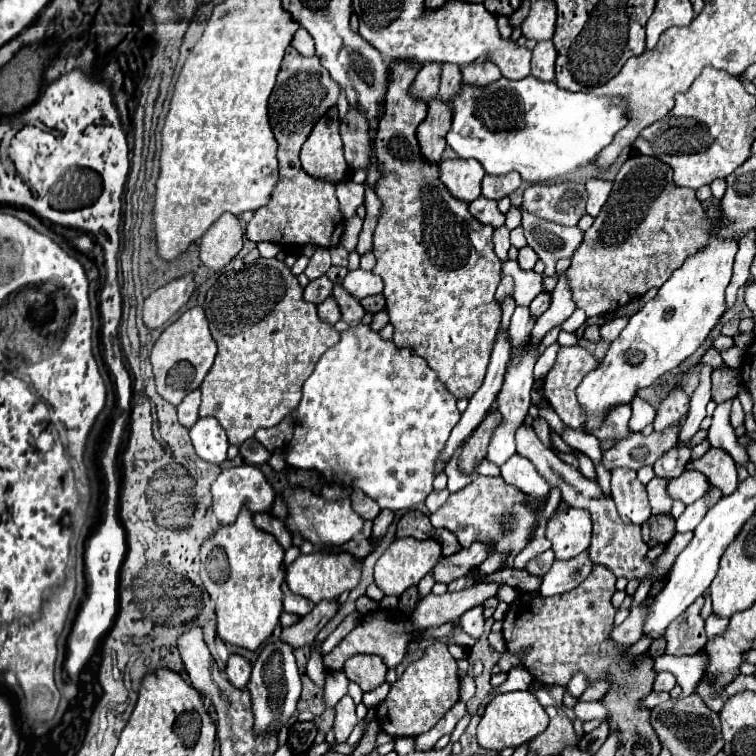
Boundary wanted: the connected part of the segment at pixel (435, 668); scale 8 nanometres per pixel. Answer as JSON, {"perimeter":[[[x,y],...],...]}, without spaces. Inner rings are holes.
{"perimeter":[[[443,642],[429,646],[423,656],[411,662],[403,676],[391,686],[387,698],[375,708],[377,722],[383,732],[393,738],[399,736],[419,736],[431,730],[445,712],[459,700],[459,668],[457,660],[449,654]]]}

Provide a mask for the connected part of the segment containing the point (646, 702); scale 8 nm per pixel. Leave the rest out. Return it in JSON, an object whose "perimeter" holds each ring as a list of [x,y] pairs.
{"perimeter":[[[651,692],[651,694],[647,694],[647,698],[641,700],[641,708],[651,710],[651,708],[655,708],[657,704],[665,702],[665,700],[669,700],[669,694],[667,694],[667,692]]]}

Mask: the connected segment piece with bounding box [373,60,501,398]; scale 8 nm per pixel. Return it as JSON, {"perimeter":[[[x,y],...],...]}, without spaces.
{"perimeter":[[[391,60],[391,84],[389,84],[389,92],[387,92],[387,100],[385,100],[385,114],[383,114],[383,120],[379,122],[379,136],[375,140],[375,154],[379,156],[379,164],[383,164],[383,168],[387,168],[387,176],[383,176],[383,184],[379,184],[379,188],[375,188],[381,204],[383,204],[383,216],[379,218],[377,222],[377,228],[375,228],[375,234],[373,234],[373,252],[375,252],[375,258],[377,258],[377,264],[373,268],[375,274],[379,274],[383,278],[383,296],[387,300],[387,314],[389,314],[389,322],[393,324],[395,328],[395,334],[393,334],[393,342],[395,346],[399,348],[411,348],[413,354],[421,356],[427,360],[429,368],[435,370],[435,374],[443,380],[443,384],[447,386],[447,390],[457,396],[457,398],[471,398],[483,384],[483,376],[485,376],[485,370],[487,370],[487,364],[489,364],[489,356],[491,356],[491,348],[493,348],[493,342],[495,342],[495,336],[497,336],[497,330],[499,330],[499,324],[501,324],[501,308],[499,304],[495,304],[495,288],[501,280],[501,260],[495,256],[495,250],[493,250],[493,228],[491,226],[483,226],[479,224],[467,210],[467,204],[463,204],[461,200],[455,200],[447,188],[443,188],[439,184],[439,166],[433,166],[433,164],[427,164],[427,160],[423,160],[421,152],[419,152],[419,144],[417,144],[417,126],[423,122],[425,114],[427,114],[427,104],[419,98],[415,98],[409,88],[417,76],[417,72],[421,70],[421,62],[417,60]]]}

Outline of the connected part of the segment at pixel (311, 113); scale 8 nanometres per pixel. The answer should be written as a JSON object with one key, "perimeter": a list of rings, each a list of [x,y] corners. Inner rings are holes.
{"perimeter":[[[295,48],[285,50],[285,58],[281,62],[281,70],[277,74],[277,90],[273,90],[269,98],[269,124],[273,128],[275,140],[279,144],[279,180],[271,192],[271,200],[267,208],[259,208],[251,222],[247,224],[247,238],[255,244],[273,242],[279,246],[305,246],[315,244],[321,248],[333,248],[341,242],[345,218],[339,212],[335,184],[315,180],[309,176],[299,162],[299,150],[307,136],[311,134],[315,122],[323,114],[327,114],[339,98],[339,86],[331,80],[329,72],[321,66],[317,56],[305,58]],[[295,96],[299,96],[295,100]]]}

